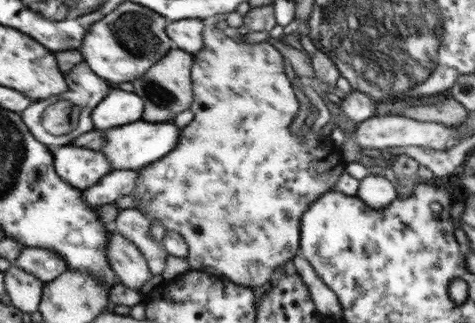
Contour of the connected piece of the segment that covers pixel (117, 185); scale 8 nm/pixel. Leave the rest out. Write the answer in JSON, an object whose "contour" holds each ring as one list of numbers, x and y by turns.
{"contour":[[114,170,99,183,84,191,85,201,93,207,113,205,123,196,132,195,137,188,136,180,141,170]]}

